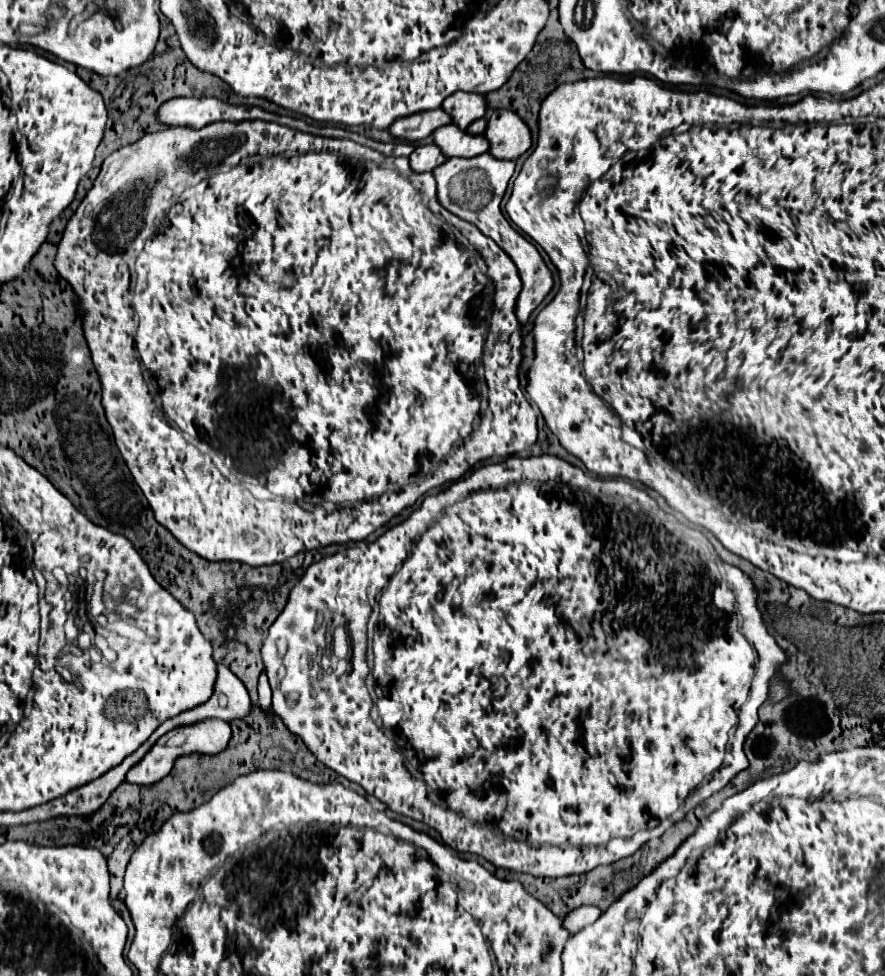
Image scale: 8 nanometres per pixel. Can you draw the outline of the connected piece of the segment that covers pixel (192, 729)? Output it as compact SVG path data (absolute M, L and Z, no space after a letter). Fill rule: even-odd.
M210 718L210 720L202 720L202 722L196 722L192 726L184 726L184 728L176 728L168 734L164 734L154 746L152 750L136 764L130 768L128 772L128 782L132 784L156 784L158 780L166 778L176 762L176 758L184 756L184 754L208 754L208 756L214 756L218 754L220 750L224 750L224 746L228 746L230 742L230 736L232 736L232 730L230 730L230 724L226 724L224 720L216 720L216 718Z

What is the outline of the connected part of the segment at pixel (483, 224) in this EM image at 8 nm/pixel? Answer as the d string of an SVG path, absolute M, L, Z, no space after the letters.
M486 152L486 154L474 156L474 158L448 158L432 174L438 184L438 202L452 214L476 224L480 228L480 232L486 234L488 238L492 238L518 266L524 286L522 286L522 292L520 292L520 298L516 304L516 316L518 316L520 324L526 324L530 314L542 304L542 300L552 290L554 280L552 280L552 272L544 264L536 246L532 242L528 242L522 234L518 234L500 210L500 202L506 192L508 180L514 174L514 162L494 158L492 154Z

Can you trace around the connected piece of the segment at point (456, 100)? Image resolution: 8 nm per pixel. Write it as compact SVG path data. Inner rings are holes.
M456 92L444 100L442 108L452 116L456 126L466 130L468 124L486 114L486 98L482 94Z

